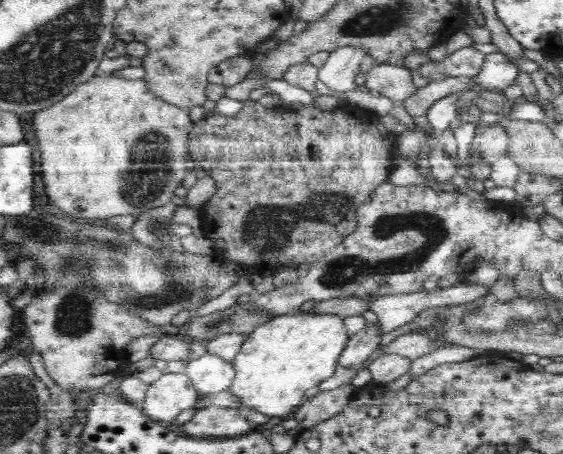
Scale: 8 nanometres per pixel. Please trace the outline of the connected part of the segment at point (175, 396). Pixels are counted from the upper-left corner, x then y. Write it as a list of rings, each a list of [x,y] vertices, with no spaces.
[[[170,372],[152,382],[140,407],[155,421],[174,421],[176,416],[196,404],[199,394],[185,372]]]

